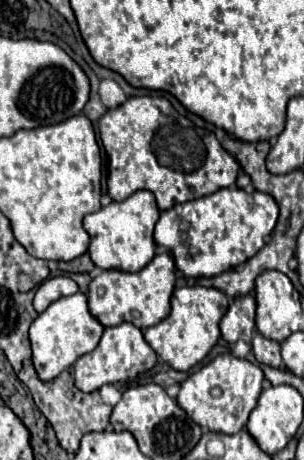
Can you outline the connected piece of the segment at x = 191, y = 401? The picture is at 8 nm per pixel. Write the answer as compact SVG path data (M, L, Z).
M225 352L219 354L215 360L205 364L201 370L191 374L179 390L177 404L201 426L211 432L221 434L235 434L239 432L257 404L263 386L263 370L257 364L251 364L245 358L235 358L233 354Z

